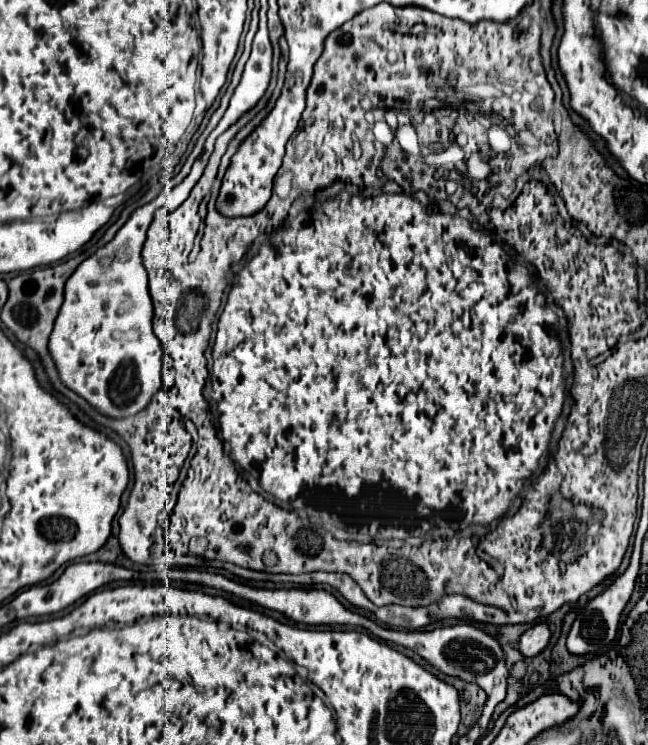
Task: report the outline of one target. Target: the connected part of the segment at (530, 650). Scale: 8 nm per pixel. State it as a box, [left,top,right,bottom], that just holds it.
[520,623,552,657]

